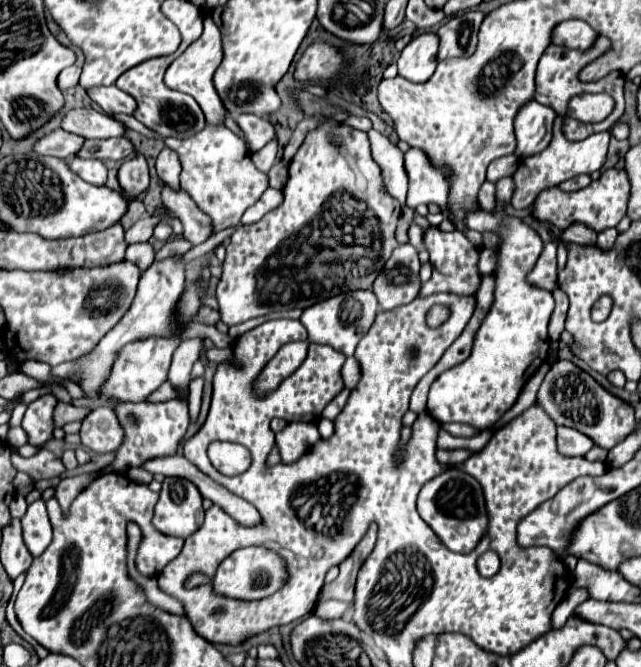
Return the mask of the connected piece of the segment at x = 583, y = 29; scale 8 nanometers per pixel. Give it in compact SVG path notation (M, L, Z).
M563 21L553 31L553 43L567 49L589 49L597 41L597 33L585 21Z

